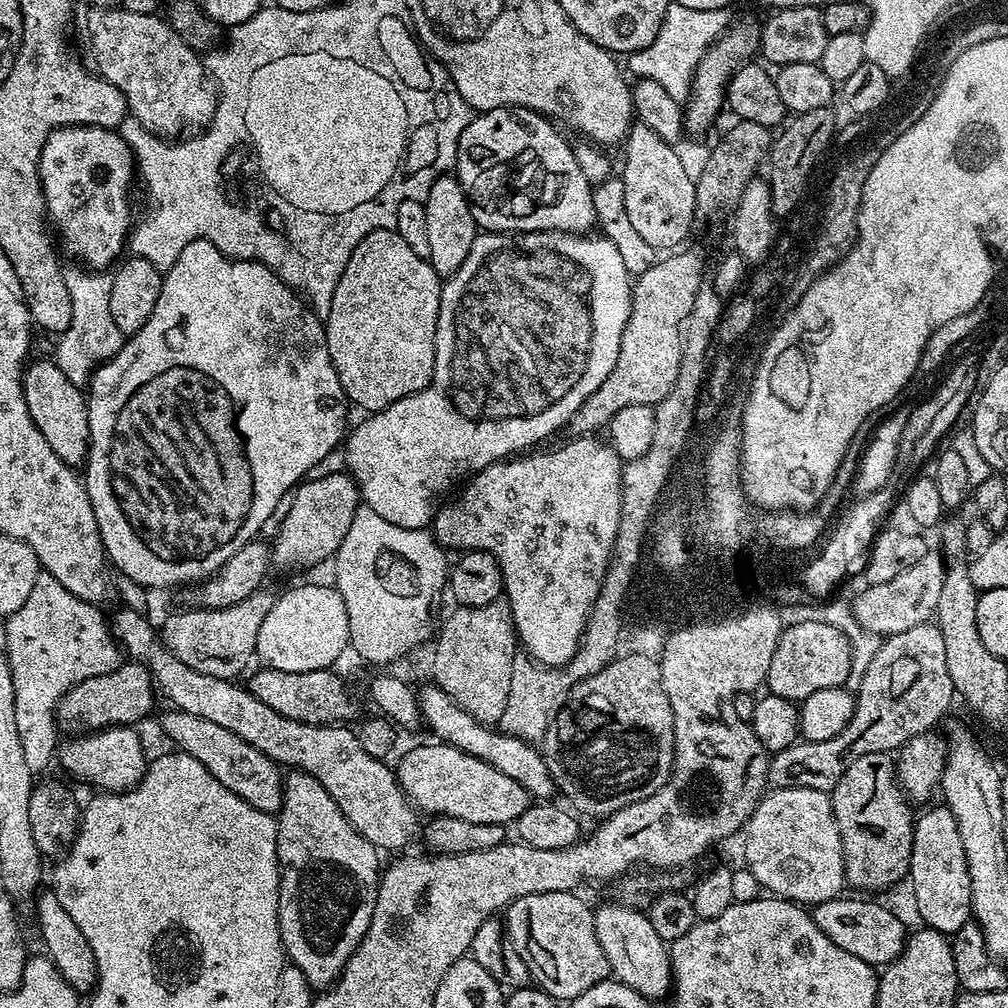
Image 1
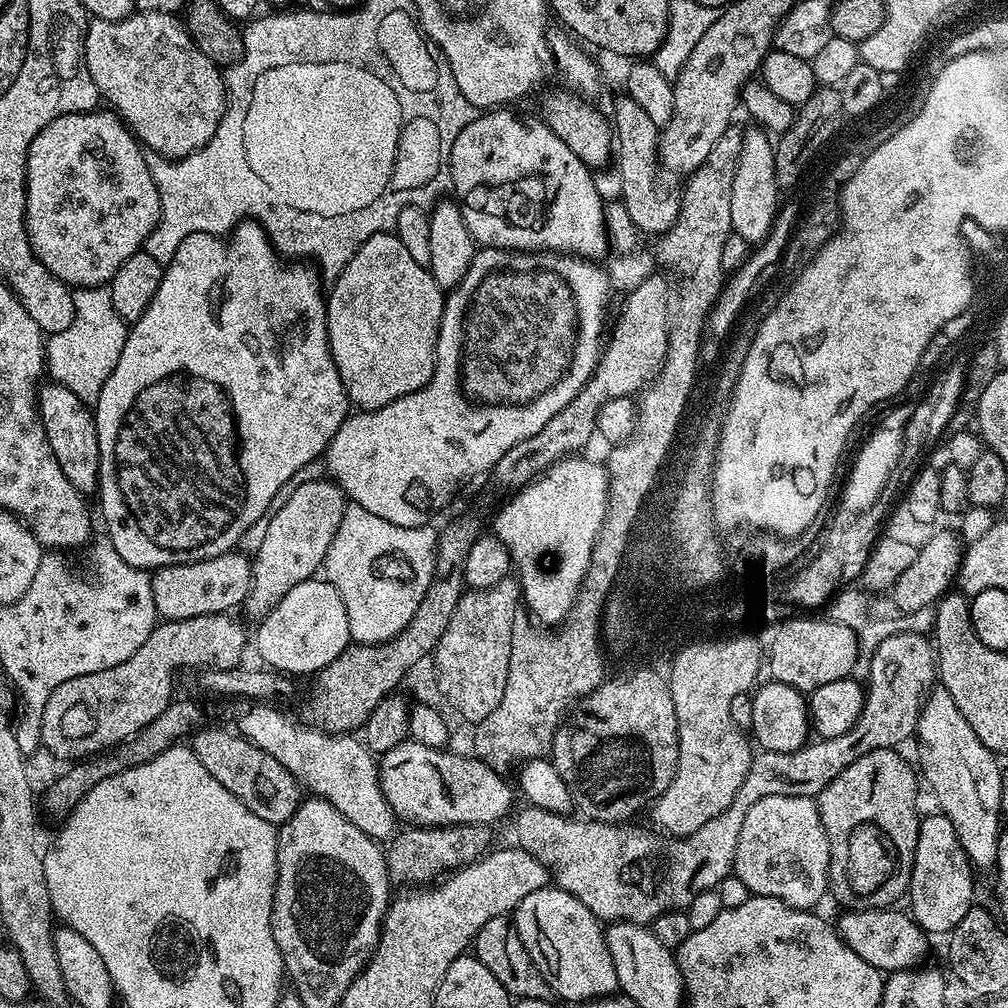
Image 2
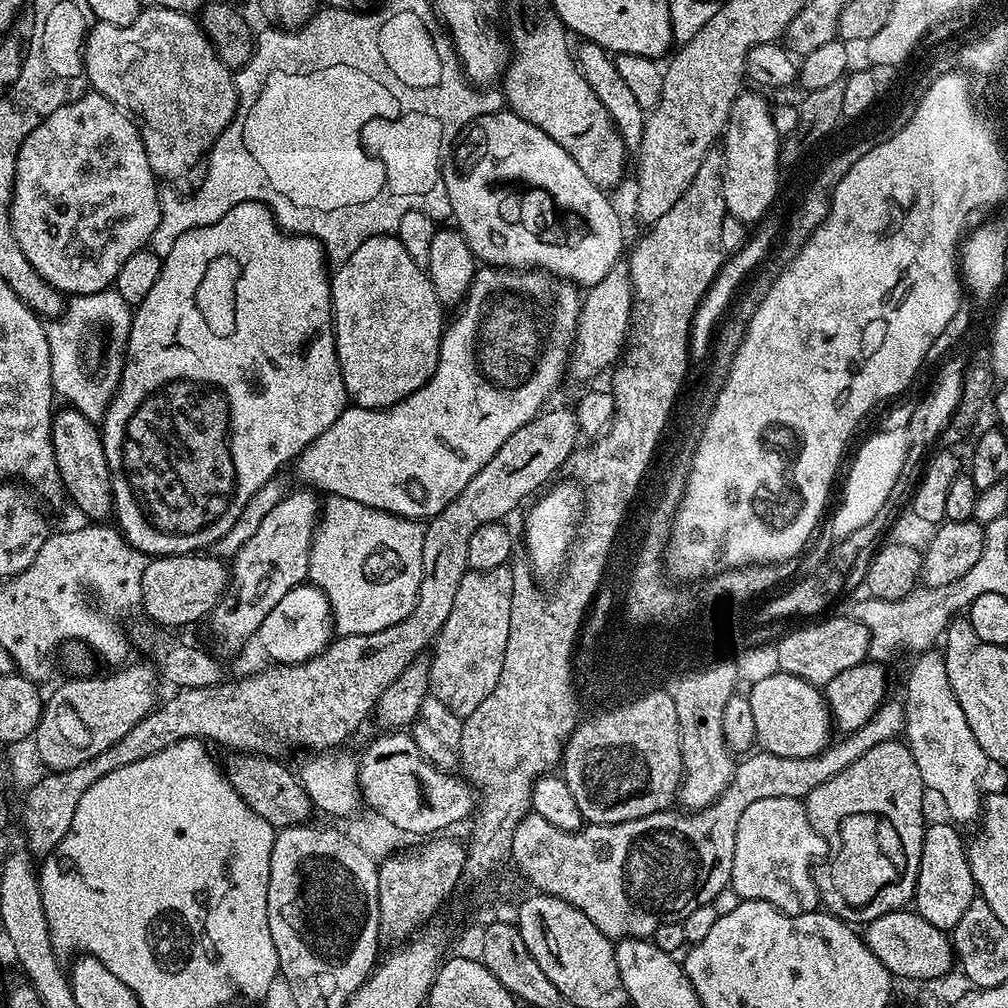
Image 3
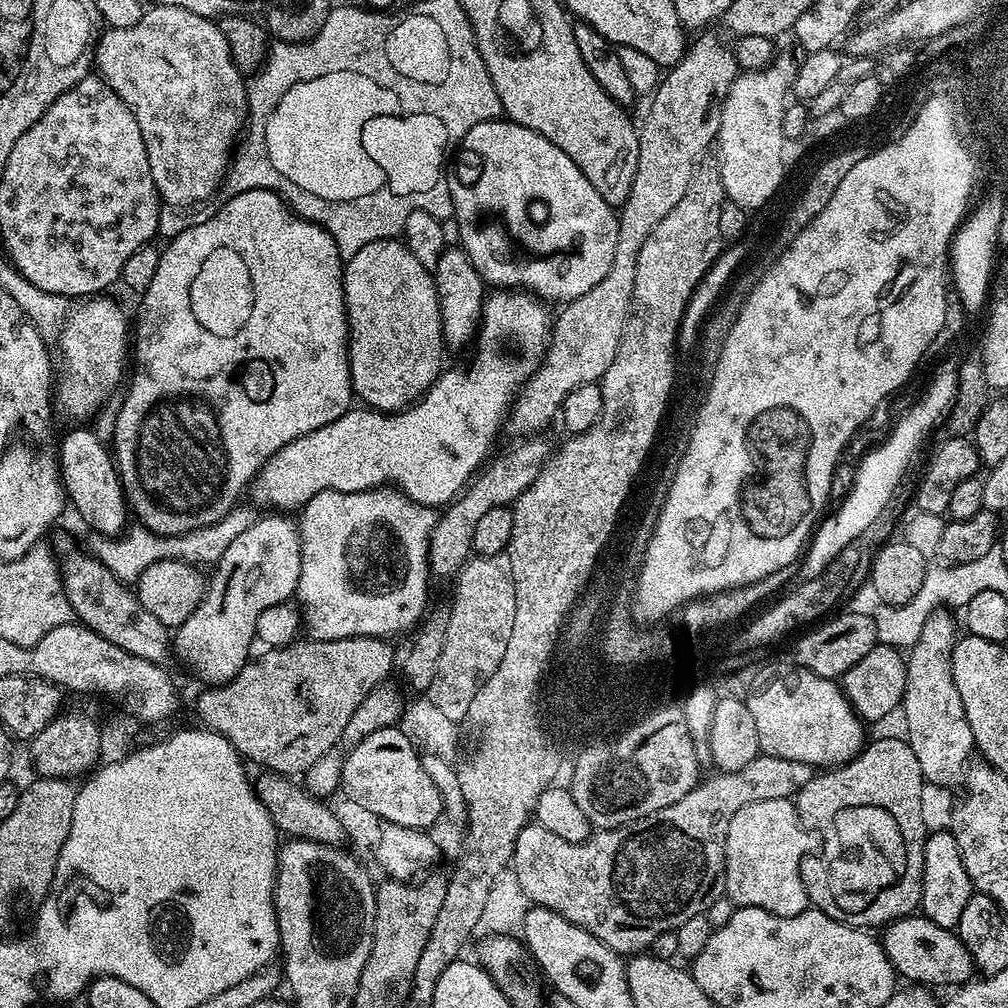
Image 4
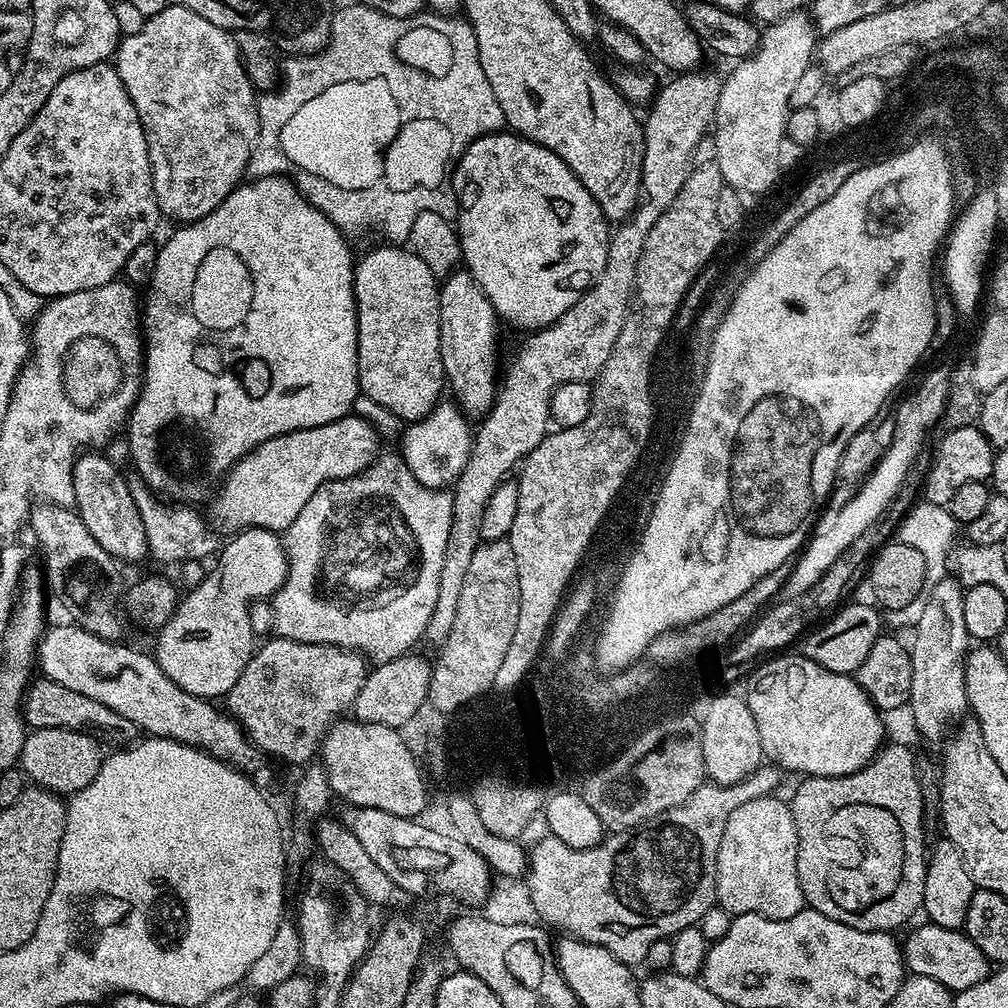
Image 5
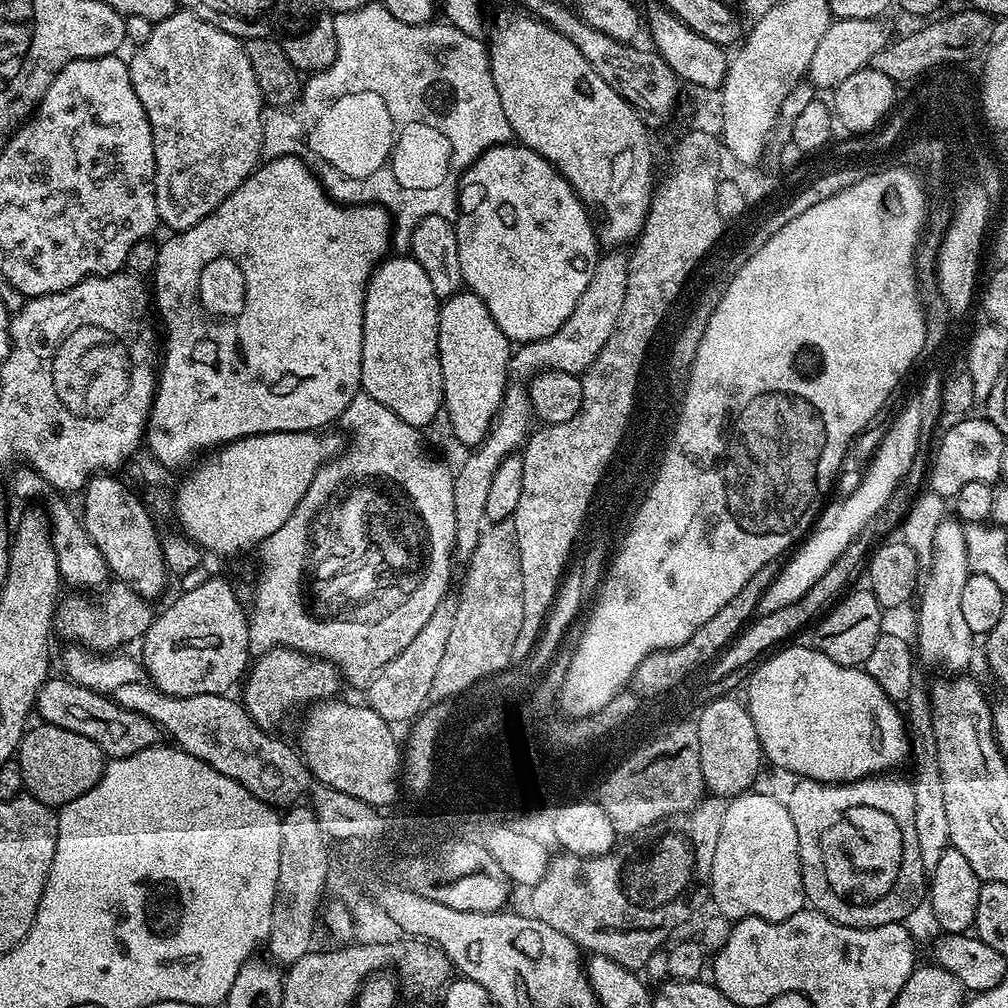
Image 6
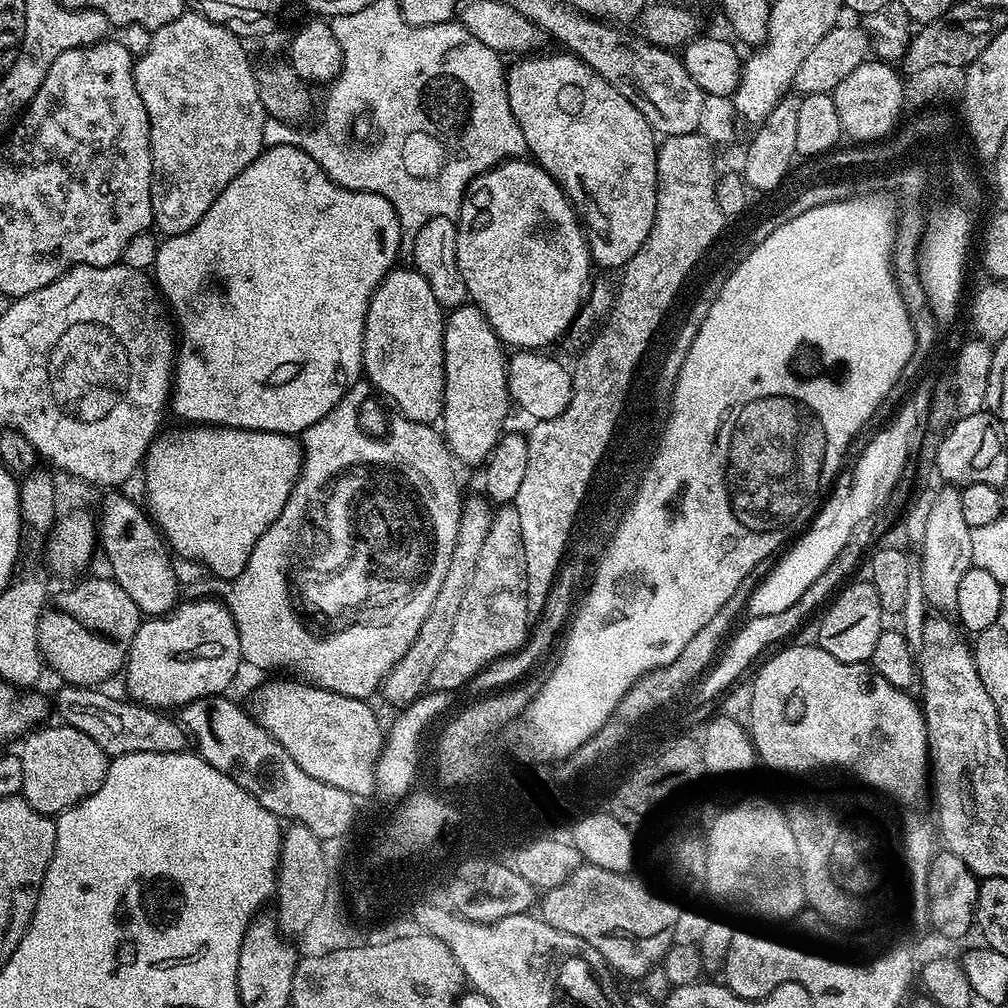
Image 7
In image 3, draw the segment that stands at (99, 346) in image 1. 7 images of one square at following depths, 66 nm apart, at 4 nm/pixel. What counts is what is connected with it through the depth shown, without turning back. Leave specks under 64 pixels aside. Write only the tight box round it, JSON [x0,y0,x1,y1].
[46,290,128,426]

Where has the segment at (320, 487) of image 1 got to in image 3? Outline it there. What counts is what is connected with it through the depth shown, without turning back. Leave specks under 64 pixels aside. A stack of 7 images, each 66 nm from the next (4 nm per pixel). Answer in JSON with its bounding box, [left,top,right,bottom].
[210,490,322,648]

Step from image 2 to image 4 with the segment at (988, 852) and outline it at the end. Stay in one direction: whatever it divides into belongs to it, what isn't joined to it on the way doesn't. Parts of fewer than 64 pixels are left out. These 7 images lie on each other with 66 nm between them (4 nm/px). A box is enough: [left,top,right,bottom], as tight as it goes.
[904,610,974,788]

